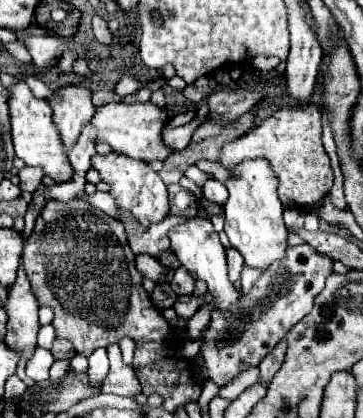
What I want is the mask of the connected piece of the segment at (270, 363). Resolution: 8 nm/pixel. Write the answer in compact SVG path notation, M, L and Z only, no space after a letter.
M279 342L273 350L271 350L271 354L267 354L265 358L263 358L263 362L257 366L259 368L259 384L269 384L271 382L271 378L277 374L277 370L281 368L281 364L283 364L283 358L285 358L285 342Z

